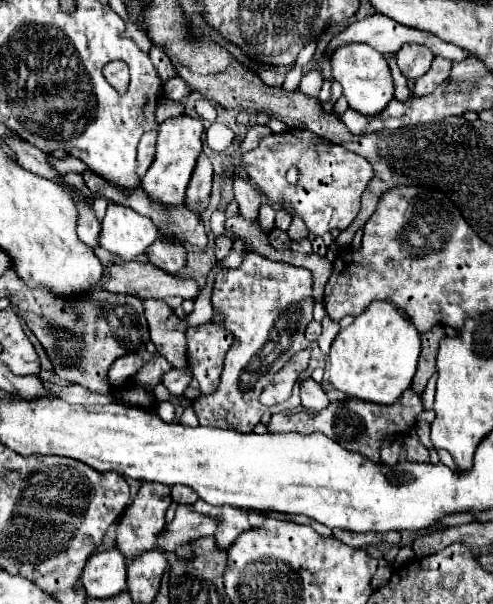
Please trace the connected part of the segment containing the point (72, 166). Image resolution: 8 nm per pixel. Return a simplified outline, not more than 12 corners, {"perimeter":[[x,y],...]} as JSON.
{"perimeter":[[76,157],[48,160],[60,173],[88,169]]}

